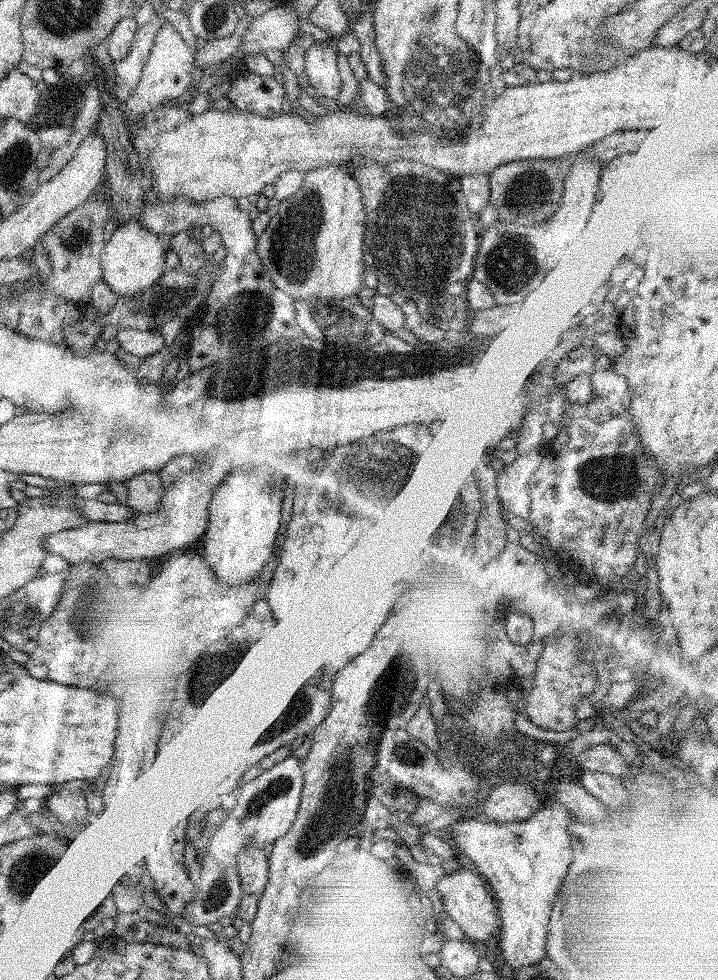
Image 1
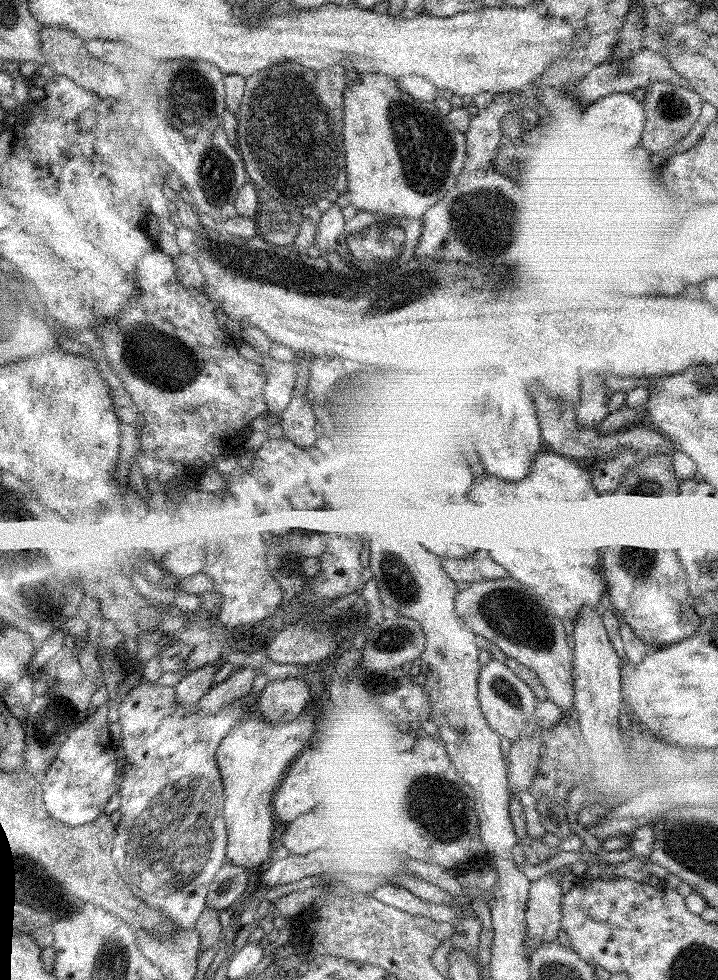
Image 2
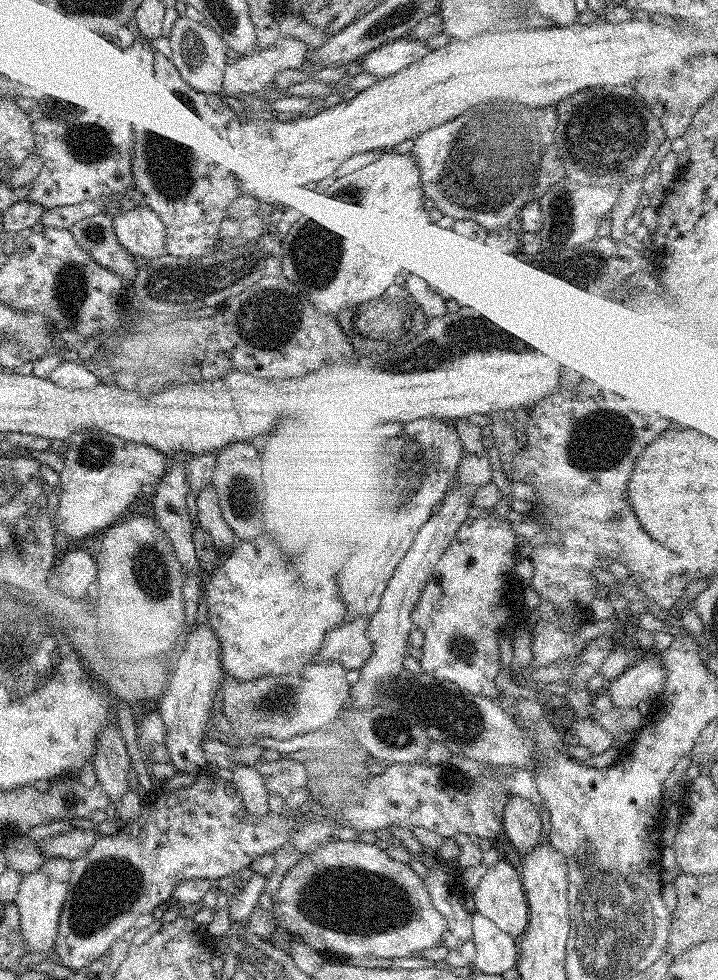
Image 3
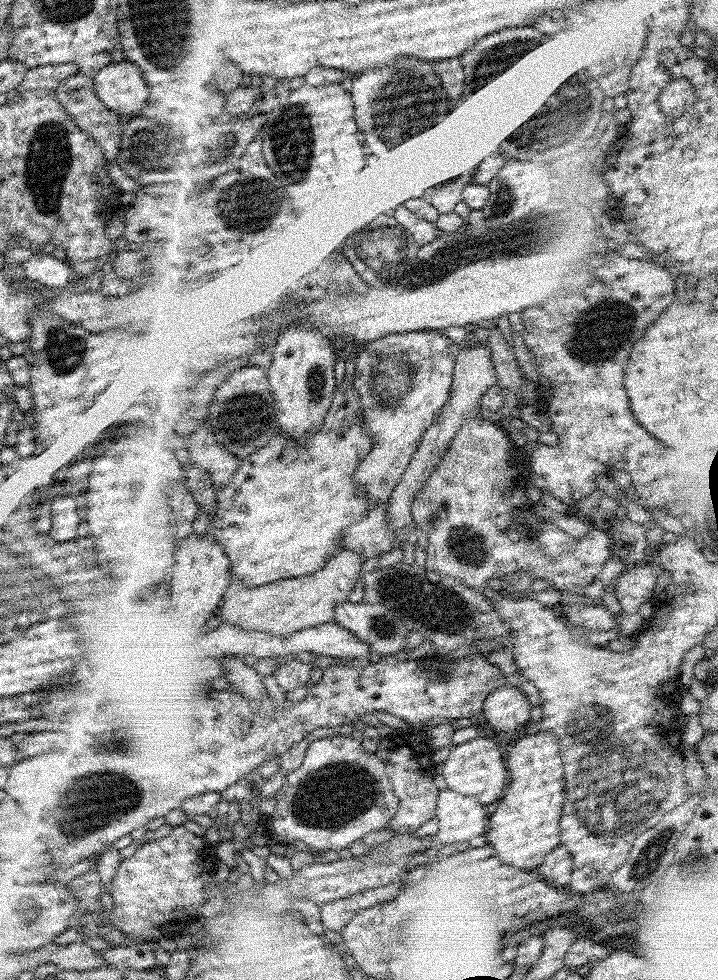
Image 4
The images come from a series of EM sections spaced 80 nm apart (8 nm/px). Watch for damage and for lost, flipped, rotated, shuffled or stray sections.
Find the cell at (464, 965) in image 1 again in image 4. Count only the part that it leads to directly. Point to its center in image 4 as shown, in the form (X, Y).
(461, 821)

